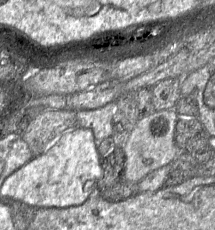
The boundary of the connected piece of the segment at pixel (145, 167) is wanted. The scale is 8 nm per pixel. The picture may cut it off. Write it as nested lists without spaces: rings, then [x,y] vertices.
[[[175,109],[154,111],[140,118],[130,133],[124,147],[124,178],[138,183],[148,173],[170,164],[178,155],[179,149],[175,143],[175,126],[178,114]]]

